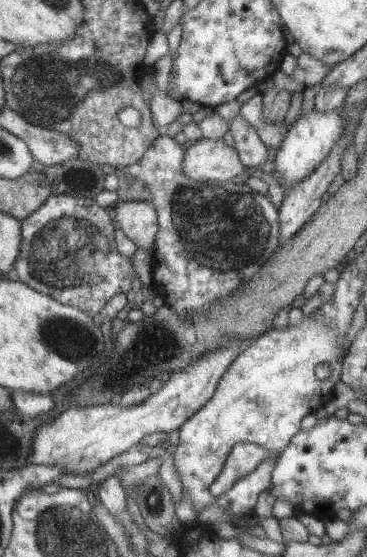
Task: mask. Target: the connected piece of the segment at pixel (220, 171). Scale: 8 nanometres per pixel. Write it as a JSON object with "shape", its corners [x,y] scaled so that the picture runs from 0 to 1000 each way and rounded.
{"shape":[[[605,248],[537,251],[534,259],[523,259],[507,266],[501,284],[496,284],[496,311],[523,323],[594,323],[643,325],[665,320],[665,296],[654,291],[640,268],[621,264]]]}

